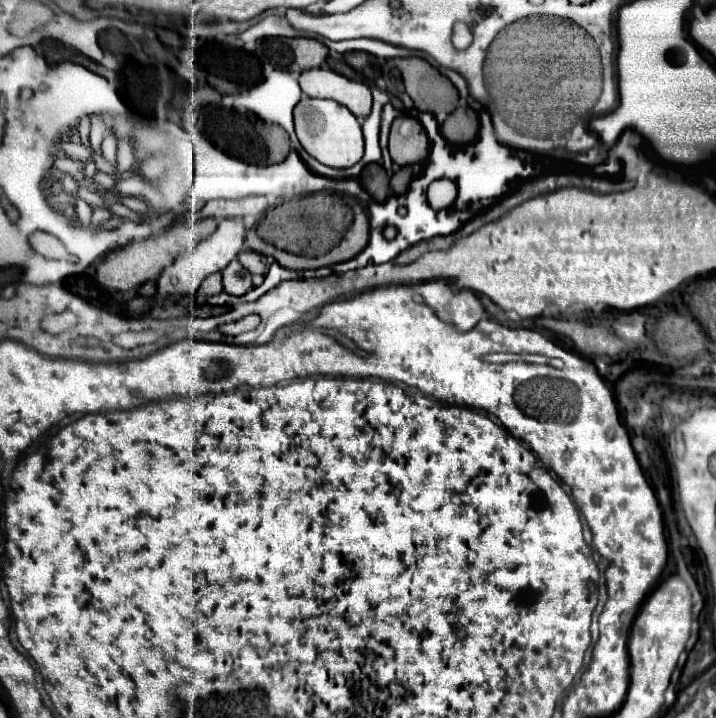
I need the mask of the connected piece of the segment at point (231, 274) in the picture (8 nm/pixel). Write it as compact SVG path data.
M233 260L225 270L223 270L223 290L233 296L243 296L253 288L251 274L241 266L239 260Z

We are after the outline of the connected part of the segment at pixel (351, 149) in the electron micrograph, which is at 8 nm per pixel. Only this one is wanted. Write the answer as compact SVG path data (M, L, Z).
M303 96L295 108L295 132L307 154L325 166L349 168L363 158L365 144L359 120L345 106L333 100L313 100Z

